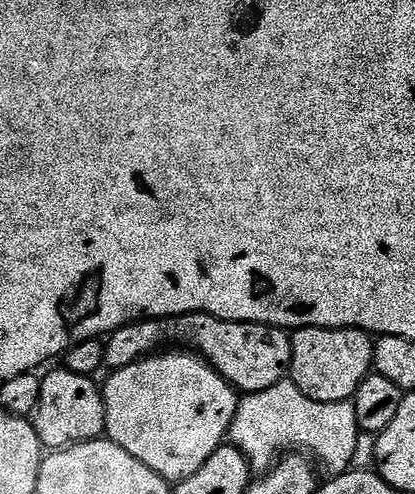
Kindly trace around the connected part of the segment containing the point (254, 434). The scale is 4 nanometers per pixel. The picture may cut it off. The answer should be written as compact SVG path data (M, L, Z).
M289 378L280 380L275 386L263 392L242 395L237 405L235 418L229 427L227 440L232 447L237 448L245 456L250 469L257 474L268 472L282 454L289 453L308 454L318 465L319 463L326 464L331 470L330 473L333 474L350 471L351 465L357 470L372 469L377 459L377 441L372 435L359 435L355 406L350 401L344 400L338 404L318 404L304 396Z

